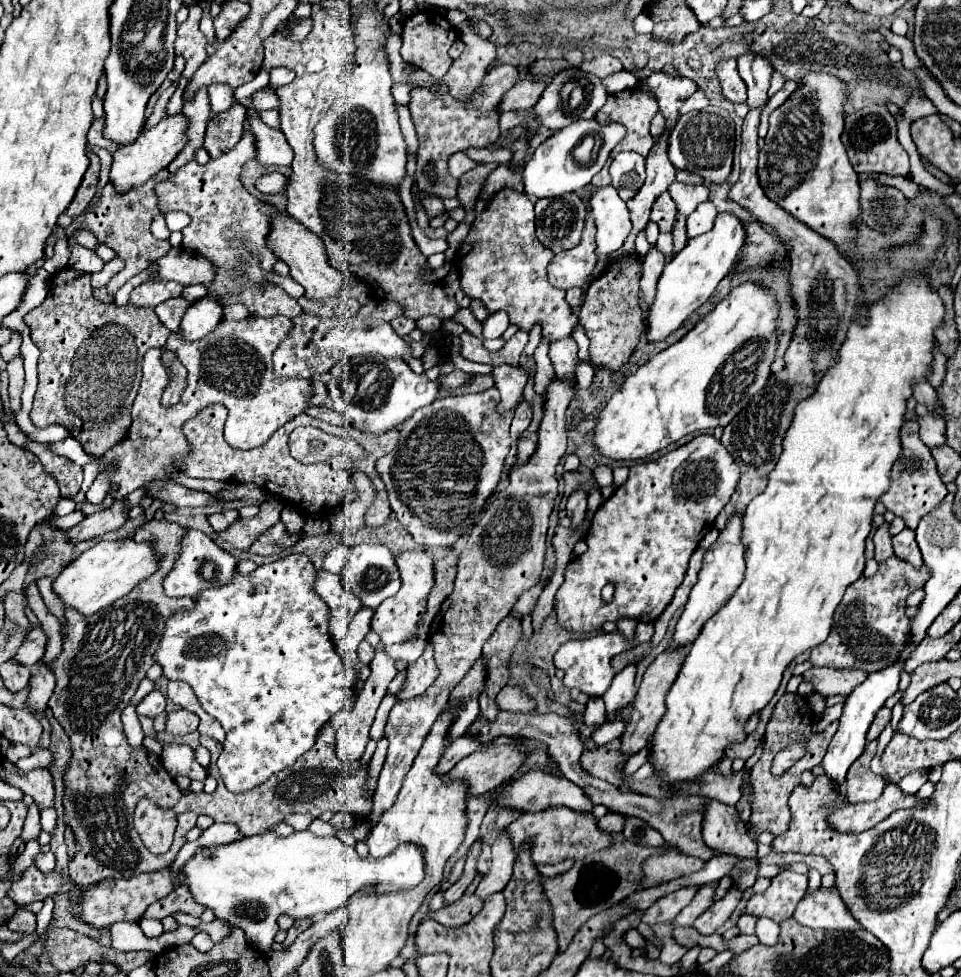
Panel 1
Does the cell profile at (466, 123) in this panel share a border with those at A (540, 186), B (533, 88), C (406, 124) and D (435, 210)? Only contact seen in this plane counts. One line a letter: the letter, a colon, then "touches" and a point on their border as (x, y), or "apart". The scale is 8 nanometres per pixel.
A: apart
B: touches (504, 95)
C: touches (414, 128)
D: touches (423, 206)

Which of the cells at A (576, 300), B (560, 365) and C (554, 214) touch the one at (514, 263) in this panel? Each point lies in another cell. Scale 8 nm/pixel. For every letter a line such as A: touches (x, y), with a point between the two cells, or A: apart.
A: touches (568, 302)
B: touches (560, 339)
C: touches (536, 235)

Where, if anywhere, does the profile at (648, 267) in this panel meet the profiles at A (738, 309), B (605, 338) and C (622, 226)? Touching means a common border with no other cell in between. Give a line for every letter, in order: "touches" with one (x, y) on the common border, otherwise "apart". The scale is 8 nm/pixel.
A: apart
B: touches (639, 286)
C: apart

